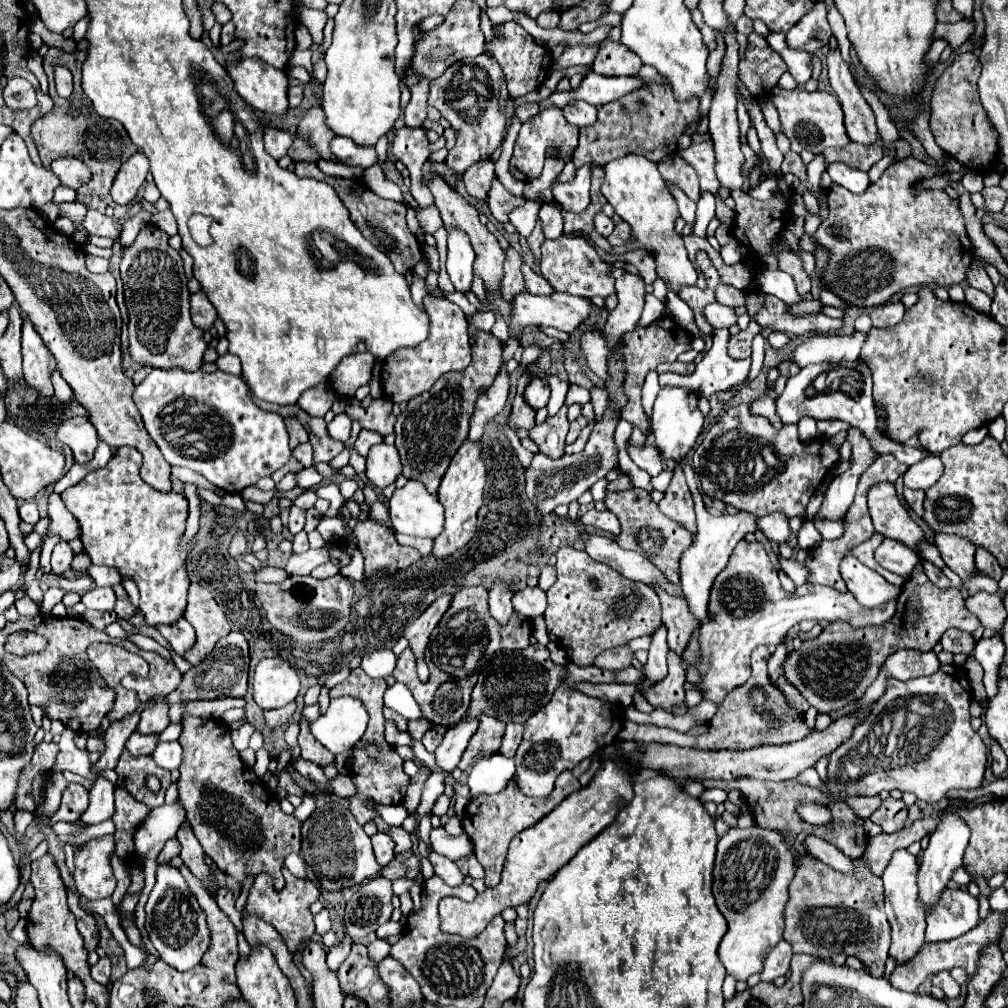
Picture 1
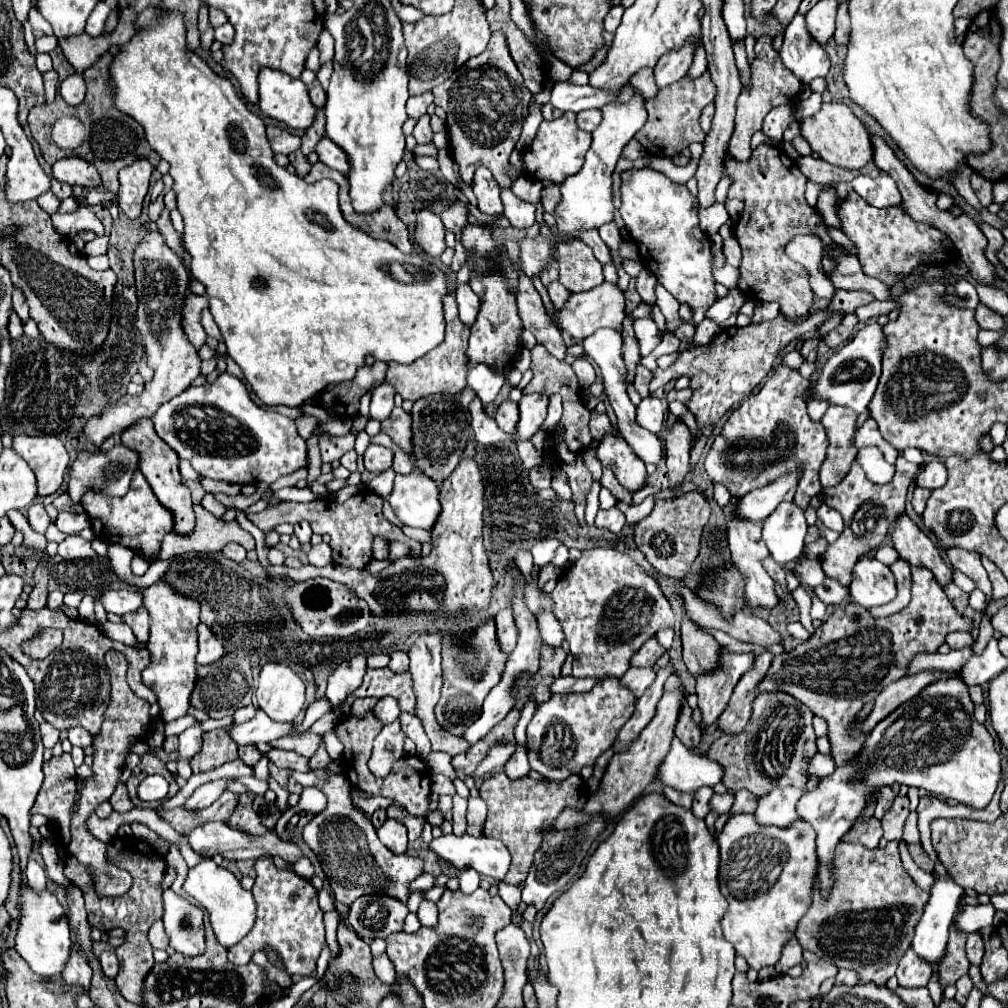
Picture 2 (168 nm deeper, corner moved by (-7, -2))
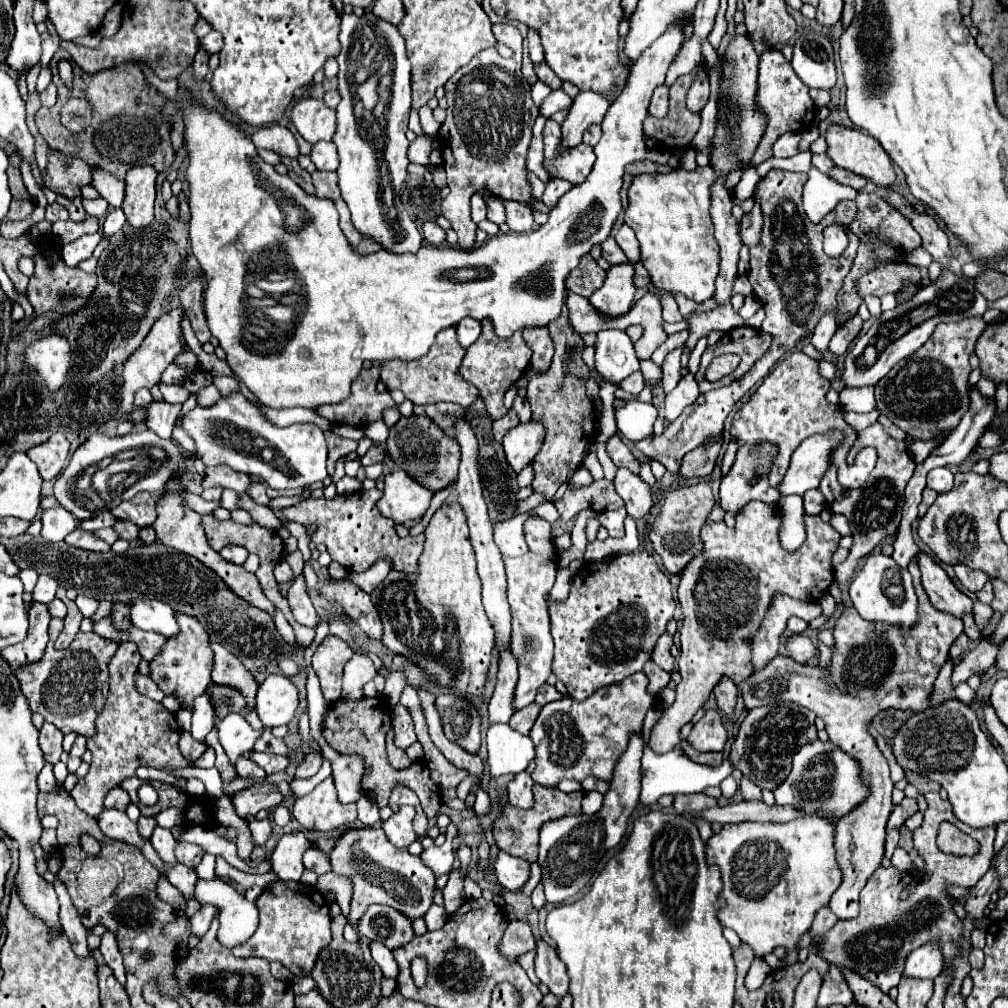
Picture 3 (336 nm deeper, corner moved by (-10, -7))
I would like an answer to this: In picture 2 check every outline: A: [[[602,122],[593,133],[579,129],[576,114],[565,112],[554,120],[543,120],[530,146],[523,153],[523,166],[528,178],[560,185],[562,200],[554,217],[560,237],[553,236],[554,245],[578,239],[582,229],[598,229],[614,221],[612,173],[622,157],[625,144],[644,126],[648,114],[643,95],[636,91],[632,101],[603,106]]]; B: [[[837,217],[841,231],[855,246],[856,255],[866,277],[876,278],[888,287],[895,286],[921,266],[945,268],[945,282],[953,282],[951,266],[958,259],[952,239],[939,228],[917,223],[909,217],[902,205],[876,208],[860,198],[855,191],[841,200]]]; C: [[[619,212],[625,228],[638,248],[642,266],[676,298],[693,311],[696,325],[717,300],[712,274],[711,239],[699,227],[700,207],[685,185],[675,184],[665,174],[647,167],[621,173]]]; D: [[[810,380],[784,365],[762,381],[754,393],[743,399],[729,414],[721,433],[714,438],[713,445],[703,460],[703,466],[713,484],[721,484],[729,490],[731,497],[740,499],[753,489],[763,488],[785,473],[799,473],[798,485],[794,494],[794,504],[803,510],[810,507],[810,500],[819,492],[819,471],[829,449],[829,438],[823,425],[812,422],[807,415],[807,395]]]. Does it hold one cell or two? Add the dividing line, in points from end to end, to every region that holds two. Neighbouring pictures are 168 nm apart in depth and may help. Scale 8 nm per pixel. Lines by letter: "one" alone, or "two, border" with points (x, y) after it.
A: two, border (592, 133), (591, 143), (578, 172), (569, 175), (559, 184)
B: one
C: one
D: one

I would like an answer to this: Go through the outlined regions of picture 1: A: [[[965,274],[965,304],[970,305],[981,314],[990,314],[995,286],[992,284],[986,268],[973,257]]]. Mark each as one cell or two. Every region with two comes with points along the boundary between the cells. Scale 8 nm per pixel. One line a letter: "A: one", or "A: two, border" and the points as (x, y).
A: two, border (966, 284), (985, 291), (992, 297)

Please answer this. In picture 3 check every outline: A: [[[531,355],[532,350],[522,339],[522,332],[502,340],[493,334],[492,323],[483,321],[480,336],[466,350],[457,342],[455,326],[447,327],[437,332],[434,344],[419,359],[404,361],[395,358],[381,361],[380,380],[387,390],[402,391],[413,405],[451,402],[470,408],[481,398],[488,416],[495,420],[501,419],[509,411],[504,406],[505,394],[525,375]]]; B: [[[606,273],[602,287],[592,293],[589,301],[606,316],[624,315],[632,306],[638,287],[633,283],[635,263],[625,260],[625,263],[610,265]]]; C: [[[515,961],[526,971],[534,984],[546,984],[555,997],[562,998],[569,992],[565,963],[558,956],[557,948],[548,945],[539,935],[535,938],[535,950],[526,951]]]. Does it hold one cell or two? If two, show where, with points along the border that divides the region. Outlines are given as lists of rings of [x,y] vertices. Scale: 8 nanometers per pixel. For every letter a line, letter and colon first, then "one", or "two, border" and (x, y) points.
A: two, border (465, 350), (460, 362), (459, 374), (476, 388), (479, 397)
B: one
C: two, border (535, 950), (534, 972), (541, 981)

